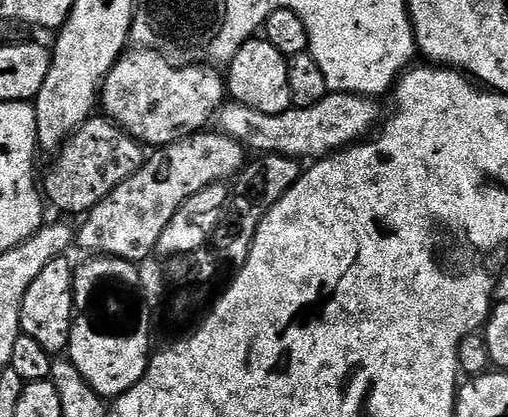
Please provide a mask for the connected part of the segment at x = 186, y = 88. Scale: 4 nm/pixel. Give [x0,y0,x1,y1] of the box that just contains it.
[101,47,225,147]

